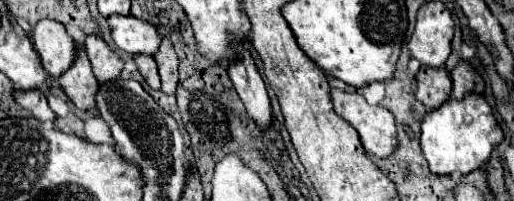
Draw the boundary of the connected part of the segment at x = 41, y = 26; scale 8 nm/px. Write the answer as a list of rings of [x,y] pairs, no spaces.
[[[43,18],[35,24],[29,38],[39,52],[45,70],[53,78],[59,78],[71,66],[75,56],[75,44],[61,22]]]

